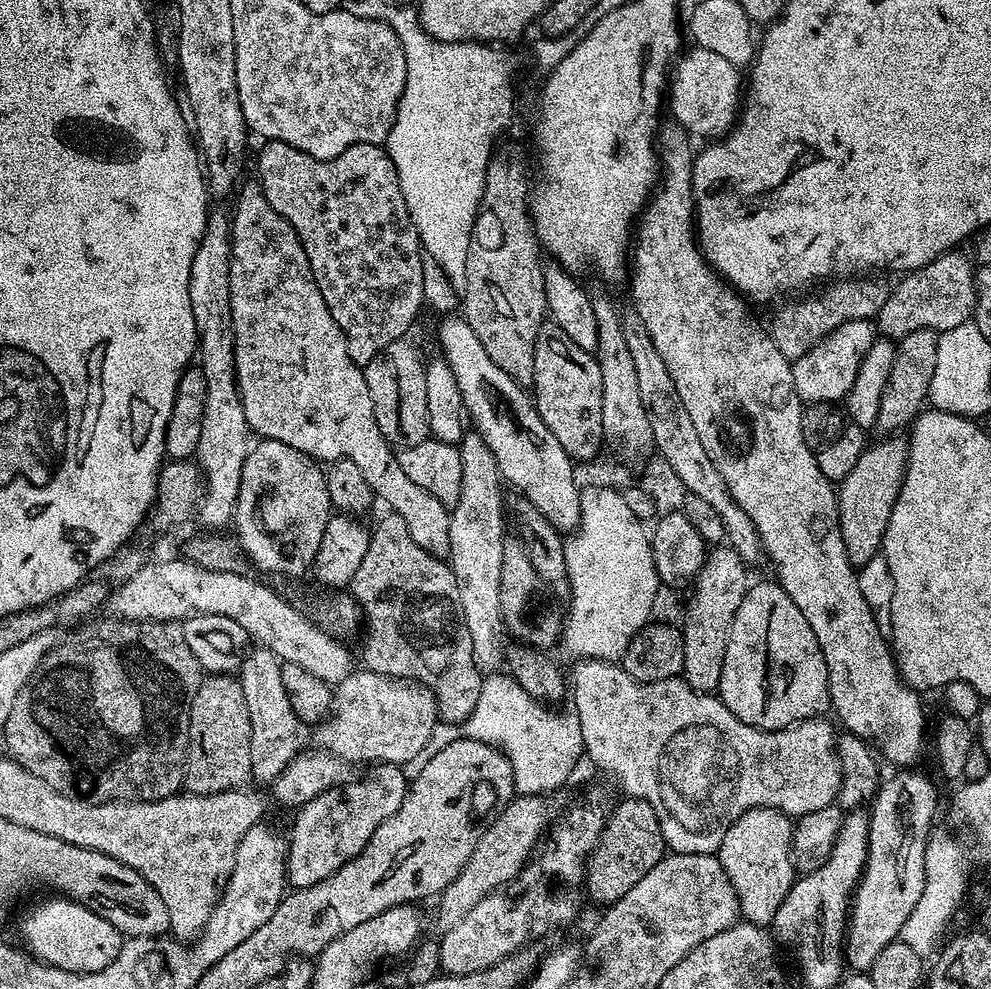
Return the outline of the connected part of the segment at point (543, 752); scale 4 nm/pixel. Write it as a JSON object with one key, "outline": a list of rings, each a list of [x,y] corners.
{"outline":[[[488,674],[483,677],[478,702],[471,714],[468,715],[468,719],[461,724],[438,722],[434,726],[434,730],[430,730],[430,738],[427,740],[426,746],[422,746],[422,750],[418,750],[418,754],[414,754],[414,758],[410,758],[403,764],[404,777],[409,782],[418,778],[418,774],[422,774],[422,766],[426,766],[426,762],[430,762],[430,758],[434,758],[434,754],[438,754],[438,750],[442,750],[442,746],[461,739],[461,737],[466,740],[481,740],[500,749],[514,770],[515,791],[519,795],[539,796],[549,794],[548,792],[567,782],[568,775],[575,770],[576,763],[579,762],[580,758],[582,760],[585,755],[582,726],[579,725],[579,718],[575,711],[556,712],[560,710],[541,706],[533,696],[526,694],[526,690],[510,674],[503,674],[504,676],[492,675],[496,674]]]}

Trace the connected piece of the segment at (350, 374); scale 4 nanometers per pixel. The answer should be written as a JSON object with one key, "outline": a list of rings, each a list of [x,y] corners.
{"outline":[[[252,182],[252,184],[246,184],[235,193],[236,213],[231,213],[230,216],[232,222],[230,310],[232,311],[232,329],[236,339],[236,381],[238,382],[238,390],[242,398],[242,410],[246,412],[246,422],[249,429],[257,437],[265,440],[286,442],[286,446],[294,446],[294,450],[302,450],[307,456],[312,457],[317,462],[331,462],[334,460],[354,462],[354,466],[358,466],[358,470],[362,470],[362,475],[365,476],[366,482],[370,482],[370,490],[373,497],[377,501],[385,500],[388,503],[387,507],[391,511],[397,512],[406,522],[406,527],[410,530],[410,538],[414,538],[414,542],[418,542],[418,546],[422,546],[422,550],[426,550],[430,555],[441,558],[447,557],[448,543],[450,542],[450,534],[448,533],[449,509],[445,508],[442,502],[438,502],[438,498],[434,498],[434,494],[426,494],[426,490],[422,490],[422,486],[417,486],[402,471],[402,466],[398,466],[398,458],[396,457],[393,445],[388,443],[376,421],[374,402],[370,398],[370,386],[366,386],[363,367],[356,364],[354,358],[350,358],[344,332],[338,326],[338,322],[334,322],[334,318],[322,298],[322,290],[318,290],[318,282],[314,282],[314,274],[310,270],[310,262],[306,258],[306,250],[302,250],[302,242],[298,238],[298,234],[292,229],[290,222],[286,222],[286,218],[282,218],[282,214],[278,214],[278,210],[274,210],[274,206],[270,206],[270,202],[266,202],[264,191],[260,189],[259,183]]]}

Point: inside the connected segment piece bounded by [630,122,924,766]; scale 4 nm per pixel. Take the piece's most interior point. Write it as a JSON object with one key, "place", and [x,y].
{"place":[738,388]}

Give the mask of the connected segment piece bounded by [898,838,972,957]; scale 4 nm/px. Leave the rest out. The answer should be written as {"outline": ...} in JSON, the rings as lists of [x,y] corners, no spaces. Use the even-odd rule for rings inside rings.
{"outline":[[[936,838],[931,841],[925,852],[925,885],[922,889],[922,896],[915,903],[914,910],[906,918],[906,922],[903,923],[898,937],[919,956],[927,957],[928,952],[937,951],[944,927],[947,926],[952,915],[964,900],[964,891],[968,888],[968,871],[971,868],[972,856],[970,853],[959,852],[954,845],[947,844],[944,840]],[[936,943],[938,943],[937,948]]]}

